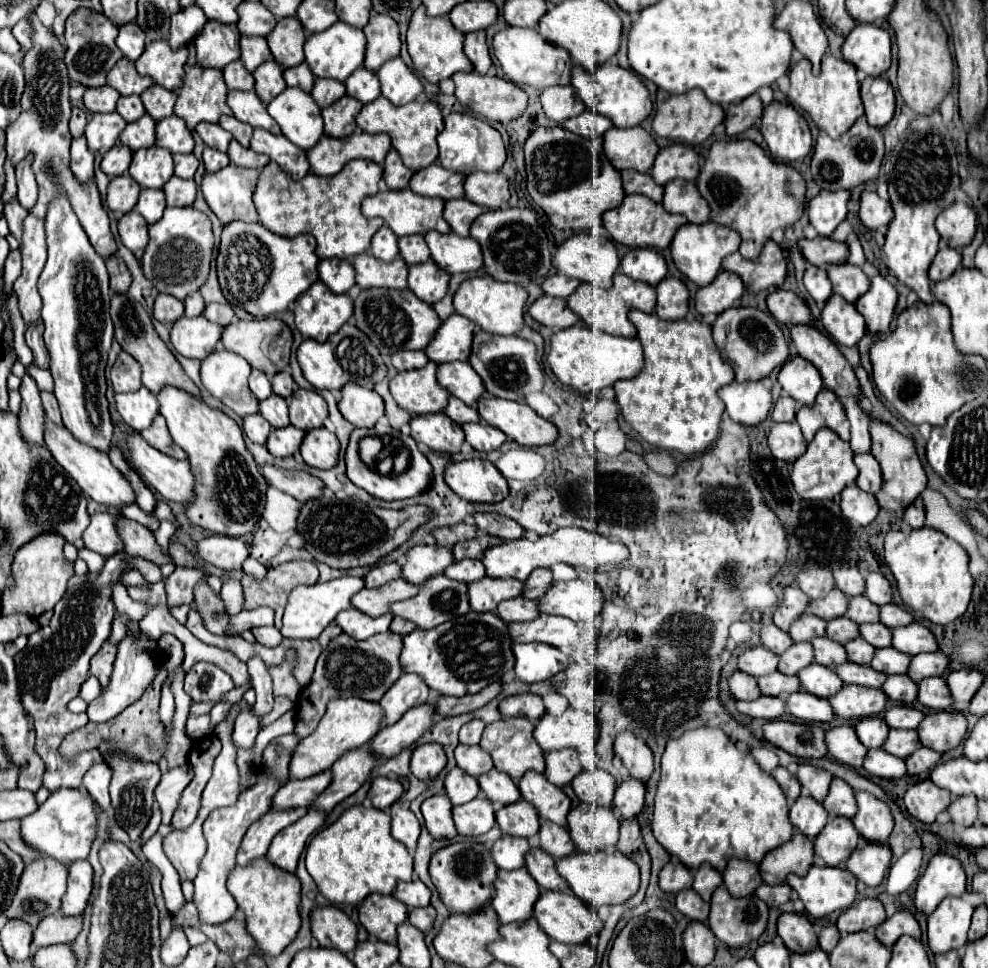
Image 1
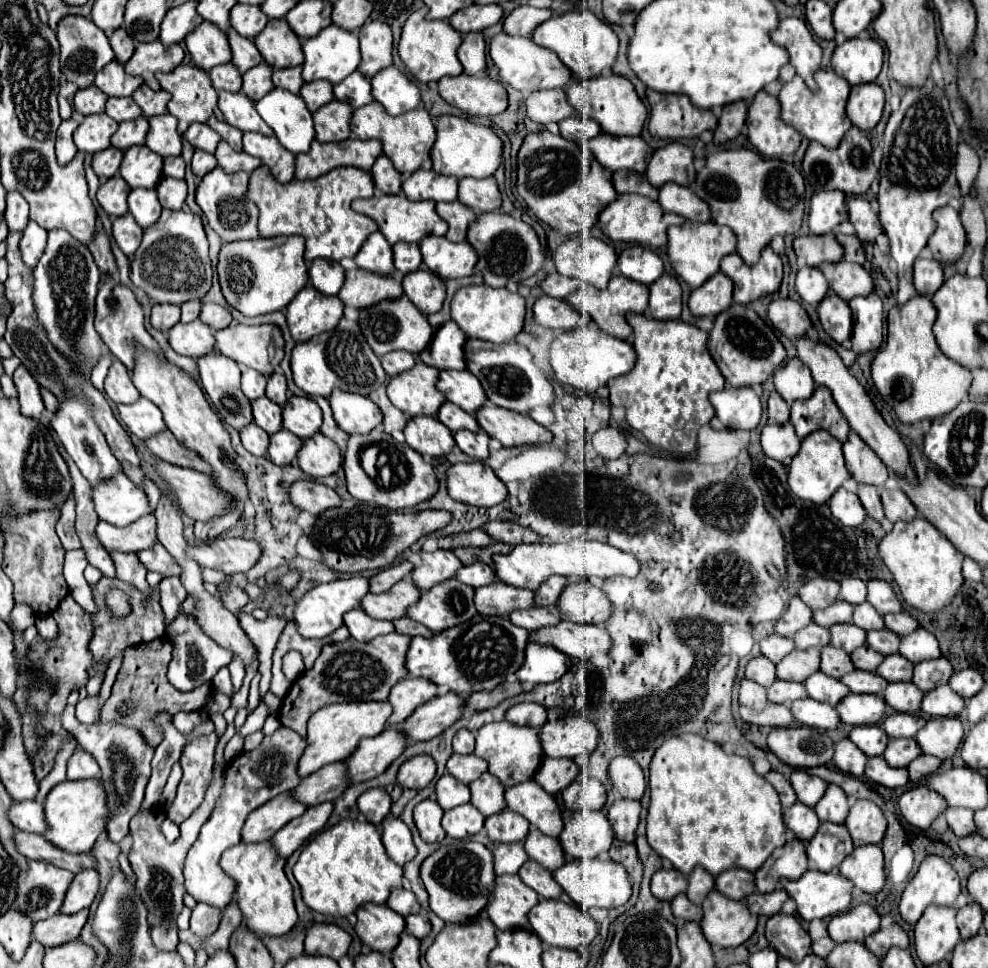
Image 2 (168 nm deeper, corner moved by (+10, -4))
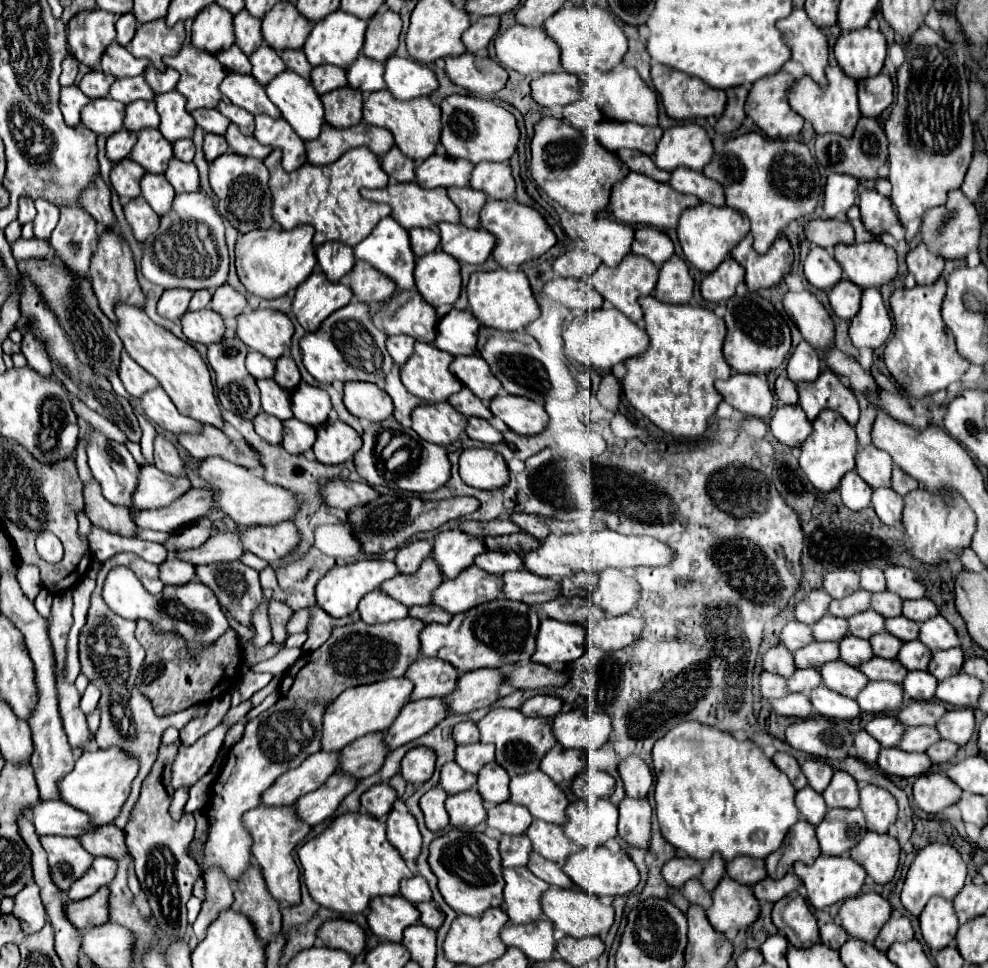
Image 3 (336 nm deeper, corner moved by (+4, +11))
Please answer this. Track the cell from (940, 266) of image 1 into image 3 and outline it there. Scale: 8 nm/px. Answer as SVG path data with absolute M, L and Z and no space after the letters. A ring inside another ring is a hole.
M918 244L908 252L908 272L916 278L916 284L934 284L944 272L944 258L930 252L924 244Z

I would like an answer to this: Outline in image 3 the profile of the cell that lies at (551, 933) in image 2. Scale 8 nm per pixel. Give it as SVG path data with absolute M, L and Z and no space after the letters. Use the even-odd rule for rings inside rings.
M550 886L542 894L540 904L542 904L542 912L554 924L554 928L562 930L566 936L572 936L572 938L596 936L602 930L608 930L614 922L612 906L604 906L596 896L588 896L588 892L580 892L580 890L564 890L558 886Z

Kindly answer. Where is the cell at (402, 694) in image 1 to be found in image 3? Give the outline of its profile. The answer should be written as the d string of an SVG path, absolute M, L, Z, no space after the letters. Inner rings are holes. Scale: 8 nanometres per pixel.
M420 658L408 670L406 678L414 684L410 700L424 700L424 698L442 698L454 690L458 672L452 664L442 662L440 658ZM444 672L444 684L442 684Z

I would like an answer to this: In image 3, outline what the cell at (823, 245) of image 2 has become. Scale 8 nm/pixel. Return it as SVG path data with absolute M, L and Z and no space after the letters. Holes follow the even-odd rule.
M810 220L804 226L806 238L820 248L834 248L836 244L854 244L854 228L842 220Z

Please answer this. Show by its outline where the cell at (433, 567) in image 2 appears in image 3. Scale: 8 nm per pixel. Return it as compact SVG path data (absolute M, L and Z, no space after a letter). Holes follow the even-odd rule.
M444 530L434 538L432 558L436 560L444 578L458 576L464 568L474 564L474 558L486 550L480 538L468 536L460 530Z

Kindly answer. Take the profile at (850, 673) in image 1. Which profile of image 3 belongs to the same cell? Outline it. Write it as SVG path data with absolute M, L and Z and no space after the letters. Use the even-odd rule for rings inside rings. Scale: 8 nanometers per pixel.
M872 658L860 666L860 670L868 676L868 680L890 680L900 684L908 670L902 668L898 660L886 660L886 658Z

